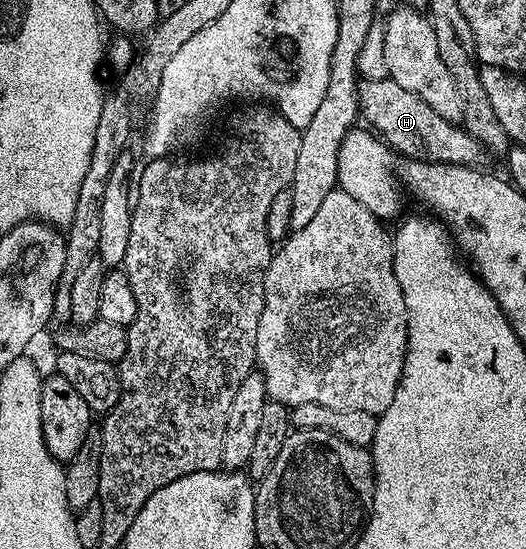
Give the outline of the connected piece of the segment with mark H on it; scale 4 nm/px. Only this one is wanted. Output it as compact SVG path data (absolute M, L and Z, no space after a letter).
M389 77L375 81L363 80L358 87L358 112L361 120L381 137L395 153L412 161L435 161L447 165L477 166L484 157L482 144L472 137L461 124L444 119L432 111L420 95L404 91L400 83Z

